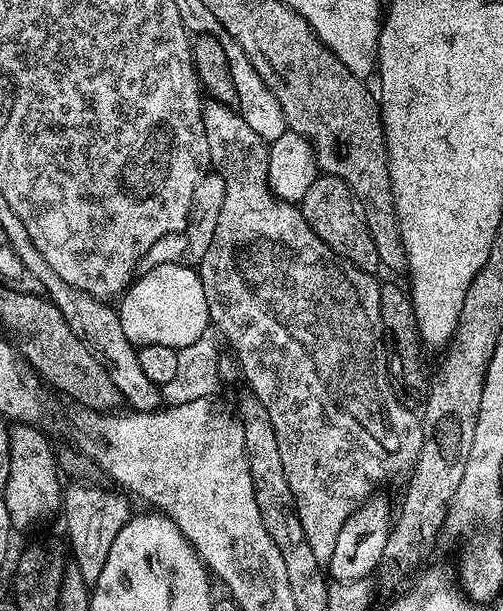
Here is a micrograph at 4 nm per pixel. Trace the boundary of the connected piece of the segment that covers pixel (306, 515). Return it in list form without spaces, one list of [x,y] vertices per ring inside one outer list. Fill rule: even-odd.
[[[208,99],[203,106],[203,121],[205,138],[209,142],[211,168],[218,172],[221,178],[225,178],[225,206],[221,206],[221,218],[217,218],[217,230],[213,234],[213,242],[209,242],[205,258],[197,265],[201,286],[205,290],[206,317],[213,328],[216,328],[214,331],[224,341],[227,339],[231,343],[235,350],[234,359],[237,361],[238,371],[251,387],[248,389],[263,403],[265,410],[269,410],[269,419],[273,422],[273,431],[277,434],[277,446],[281,450],[281,466],[285,466],[285,478],[289,482],[295,509],[301,518],[301,530],[305,530],[305,538],[309,541],[309,547],[313,549],[317,562],[325,566],[333,558],[333,549],[337,543],[337,534],[341,534],[341,526],[345,526],[350,516],[366,500],[371,499],[378,489],[375,487],[393,479],[394,476],[401,475],[402,472],[407,474],[414,469],[419,451],[423,449],[425,428],[420,417],[401,403],[395,396],[395,389],[391,387],[391,374],[387,366],[387,344],[383,341],[381,322],[380,281],[375,281],[376,277],[372,273],[353,266],[347,260],[342,260],[335,255],[335,251],[328,244],[321,242],[321,238],[303,217],[302,207],[272,196],[271,189],[267,187],[268,141],[261,139],[234,107]]]

